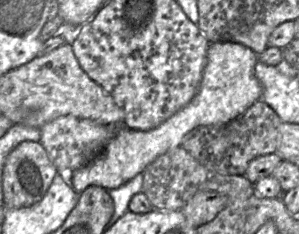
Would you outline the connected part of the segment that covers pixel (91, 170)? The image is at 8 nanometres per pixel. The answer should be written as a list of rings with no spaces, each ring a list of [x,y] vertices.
[[[210,43],[202,80],[190,103],[149,131],[116,127],[114,136],[104,150],[90,163],[71,172],[70,184],[73,189],[79,194],[89,186],[117,189],[142,173],[157,157],[180,147],[183,137],[195,128],[222,125],[243,114],[262,96],[262,85],[255,74],[257,61],[258,55],[243,44]]]

